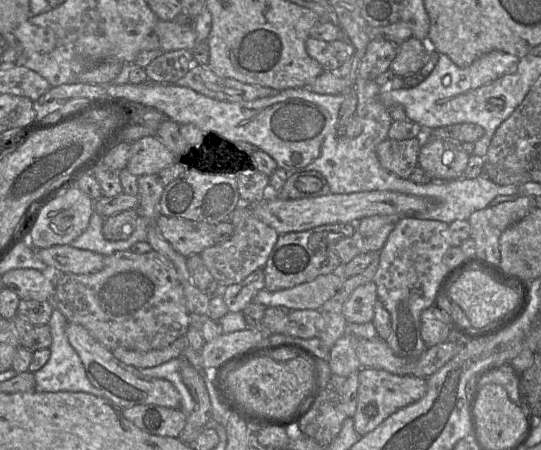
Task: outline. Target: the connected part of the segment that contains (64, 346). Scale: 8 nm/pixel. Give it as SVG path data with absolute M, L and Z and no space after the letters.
M54 308L48 323L52 335L51 353L47 363L34 373L36 390L85 392L102 396L102 392L88 380L83 364L68 340L67 323L65 316Z

